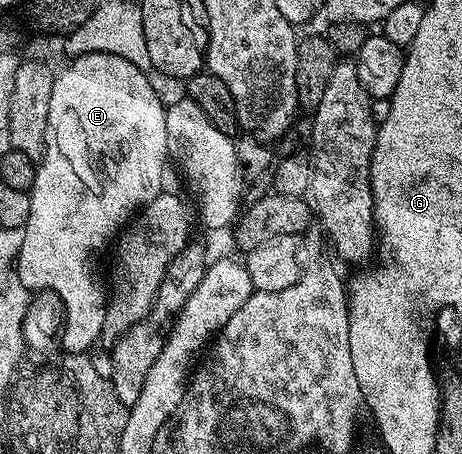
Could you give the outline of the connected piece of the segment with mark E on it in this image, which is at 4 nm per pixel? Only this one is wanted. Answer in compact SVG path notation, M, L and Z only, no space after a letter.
M95 52L95 53L87 53L82 56L72 57L68 61L69 65L66 66L62 72L58 71L53 78L53 89L51 90L51 102L49 103L49 113L47 114L47 134L45 135L45 153L43 154L43 158L37 164L37 173L35 174L35 182L33 183L33 187L29 192L29 197L31 198L31 214L29 215L29 220L25 224L25 237L23 238L23 246L19 250L19 254L17 255L17 273L19 274L19 282L23 282L23 286L28 288L30 293L38 294L41 290L44 289L45 286L56 286L58 292L61 292L60 298L62 298L63 306L65 307L65 321L64 328L61 330L59 337L60 347L65 347L64 351L69 354L85 354L90 350L89 347L92 346L93 343L98 343L101 340L101 331L103 330L103 318L105 317L105 301L107 299L107 284L103 279L103 272L101 276L101 272L97 269L97 252L101 252L105 247L112 245L114 243L115 237L124 229L125 225L129 223L130 220L133 219L134 215L141 211L142 208L145 207L146 204L149 204L154 198L159 195L159 193L163 190L163 185L161 184L165 180L165 164L167 165L167 161L169 160L169 147L167 146L167 114L165 113L166 105L164 103L161 104L161 100L157 97L157 92L153 89L153 84L148 80L146 73L136 68L132 64L132 62L128 59L126 55L117 55L113 52Z

